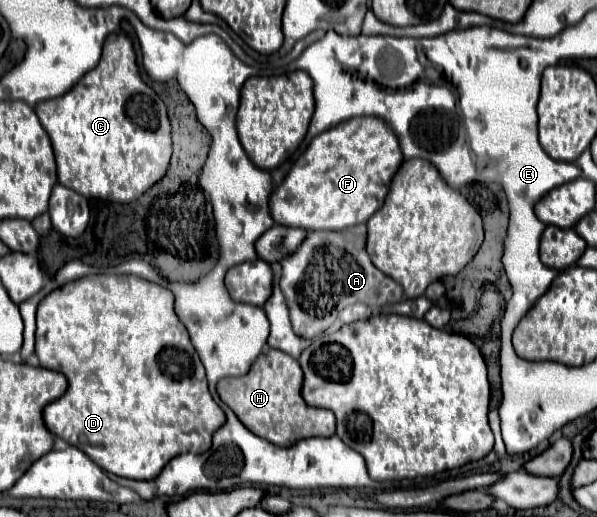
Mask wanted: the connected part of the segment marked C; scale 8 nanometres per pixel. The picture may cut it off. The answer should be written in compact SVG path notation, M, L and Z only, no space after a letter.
M110 34L98 66L64 96L38 104L36 114L54 146L58 182L86 198L128 204L166 174L172 156L168 110L140 78L134 46L124 34Z

